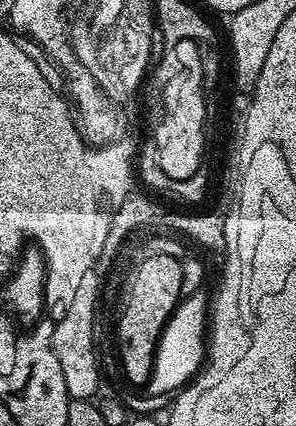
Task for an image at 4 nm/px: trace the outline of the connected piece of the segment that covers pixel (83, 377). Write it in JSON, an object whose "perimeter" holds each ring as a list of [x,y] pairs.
{"perimeter":[[[94,271],[84,273],[68,313],[64,313],[61,319],[54,323],[52,345],[56,358],[60,360],[60,370],[64,372],[64,385],[68,385],[71,399],[93,400],[99,394],[98,386],[102,383],[102,375],[98,372],[98,351],[94,348],[94,314],[98,311],[98,282],[99,276]]]}

